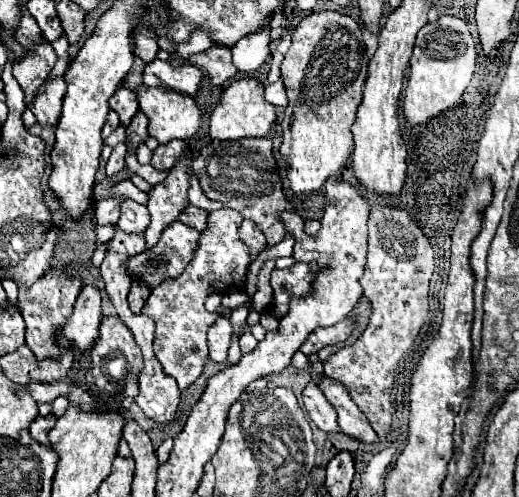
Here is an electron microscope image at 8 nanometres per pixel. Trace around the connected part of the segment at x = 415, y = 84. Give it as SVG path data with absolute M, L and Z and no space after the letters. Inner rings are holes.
M441 16L439 20L425 24L417 34L409 64L411 72L403 98L403 116L411 126L415 126L429 122L437 116L437 112L455 106L471 82L477 66L477 56L475 40L467 22L457 16Z

